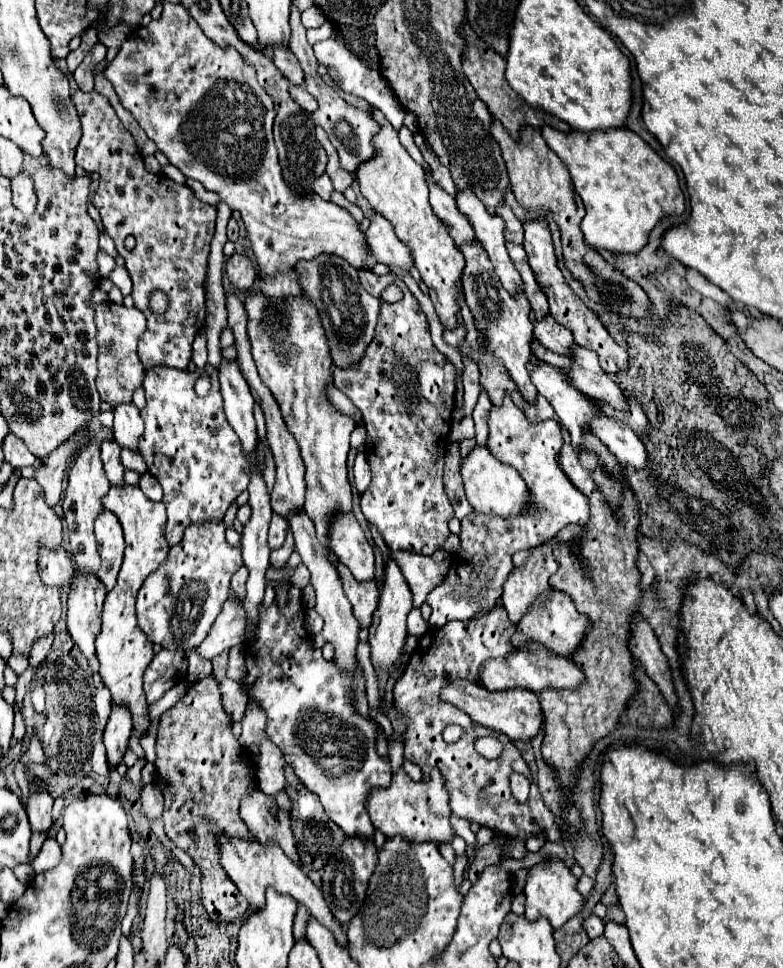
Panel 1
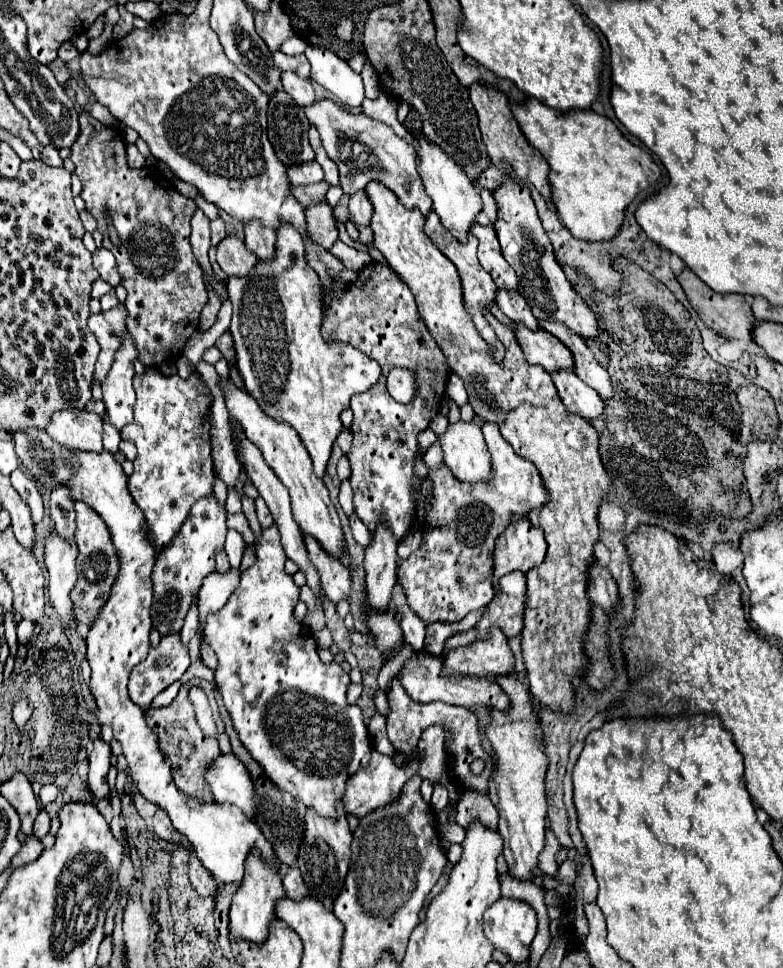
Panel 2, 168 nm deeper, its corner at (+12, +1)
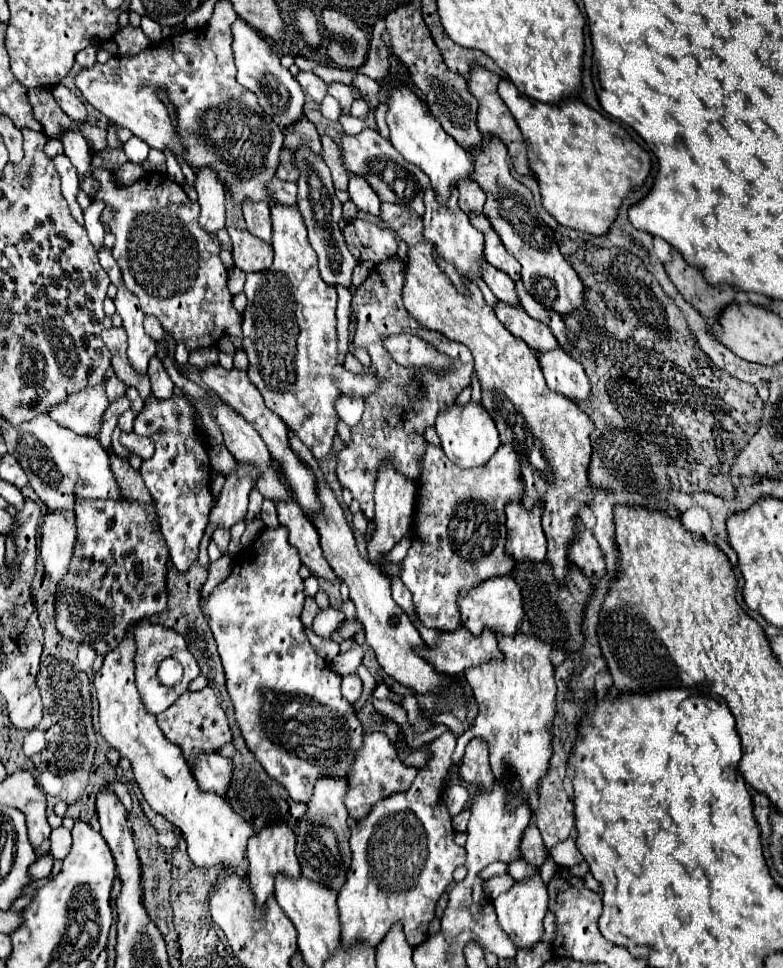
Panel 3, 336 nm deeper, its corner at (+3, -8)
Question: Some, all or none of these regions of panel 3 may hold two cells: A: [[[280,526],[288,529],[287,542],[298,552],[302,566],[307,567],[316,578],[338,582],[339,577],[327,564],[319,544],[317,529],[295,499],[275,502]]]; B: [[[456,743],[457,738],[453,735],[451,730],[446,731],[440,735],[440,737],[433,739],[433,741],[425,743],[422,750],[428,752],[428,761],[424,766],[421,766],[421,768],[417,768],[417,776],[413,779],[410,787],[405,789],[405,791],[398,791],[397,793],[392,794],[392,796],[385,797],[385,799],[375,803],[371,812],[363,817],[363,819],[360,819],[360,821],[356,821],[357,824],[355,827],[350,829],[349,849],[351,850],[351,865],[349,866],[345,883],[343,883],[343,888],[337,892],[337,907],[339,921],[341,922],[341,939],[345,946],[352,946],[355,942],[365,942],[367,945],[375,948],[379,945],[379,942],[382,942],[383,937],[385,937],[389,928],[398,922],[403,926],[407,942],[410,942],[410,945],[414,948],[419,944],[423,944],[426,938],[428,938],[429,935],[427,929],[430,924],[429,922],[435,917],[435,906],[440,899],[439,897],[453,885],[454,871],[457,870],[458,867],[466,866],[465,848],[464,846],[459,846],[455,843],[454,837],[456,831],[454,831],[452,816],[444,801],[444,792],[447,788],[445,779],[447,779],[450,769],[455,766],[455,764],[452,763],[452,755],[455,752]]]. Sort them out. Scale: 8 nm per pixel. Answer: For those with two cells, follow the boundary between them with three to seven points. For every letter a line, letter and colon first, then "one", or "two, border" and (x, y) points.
A: one
B: one

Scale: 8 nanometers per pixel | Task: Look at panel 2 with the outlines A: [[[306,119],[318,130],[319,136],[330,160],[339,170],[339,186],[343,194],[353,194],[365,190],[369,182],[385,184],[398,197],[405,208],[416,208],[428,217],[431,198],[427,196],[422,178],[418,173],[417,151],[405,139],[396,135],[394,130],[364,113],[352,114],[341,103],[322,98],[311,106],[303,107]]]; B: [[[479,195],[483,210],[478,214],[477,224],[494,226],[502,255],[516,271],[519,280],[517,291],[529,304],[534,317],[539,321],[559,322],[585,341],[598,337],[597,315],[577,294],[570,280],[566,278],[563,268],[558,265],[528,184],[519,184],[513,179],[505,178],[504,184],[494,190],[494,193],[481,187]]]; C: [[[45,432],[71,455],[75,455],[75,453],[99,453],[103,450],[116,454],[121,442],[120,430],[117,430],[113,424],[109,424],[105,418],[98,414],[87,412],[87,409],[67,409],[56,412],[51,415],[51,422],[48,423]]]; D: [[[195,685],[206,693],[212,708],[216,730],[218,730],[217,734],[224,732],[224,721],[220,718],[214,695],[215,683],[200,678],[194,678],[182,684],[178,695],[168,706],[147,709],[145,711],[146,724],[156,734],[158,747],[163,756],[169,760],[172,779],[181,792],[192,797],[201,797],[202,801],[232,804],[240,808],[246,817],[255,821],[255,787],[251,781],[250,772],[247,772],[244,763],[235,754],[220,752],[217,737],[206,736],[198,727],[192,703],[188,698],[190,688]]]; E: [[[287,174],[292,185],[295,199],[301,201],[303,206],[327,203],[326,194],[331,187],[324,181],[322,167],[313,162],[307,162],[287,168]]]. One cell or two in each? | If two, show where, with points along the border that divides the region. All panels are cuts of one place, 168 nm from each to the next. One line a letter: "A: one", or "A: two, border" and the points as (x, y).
A: one
B: two, border (493, 193), (492, 197), (497, 207), (497, 217), (493, 225)
C: two, border (104, 420), (102, 423), (101, 441), (105, 449)
D: two, border (221, 753), (205, 770), (205, 781), (215, 800)
E: two, border (323, 181), (307, 185), (294, 184)

